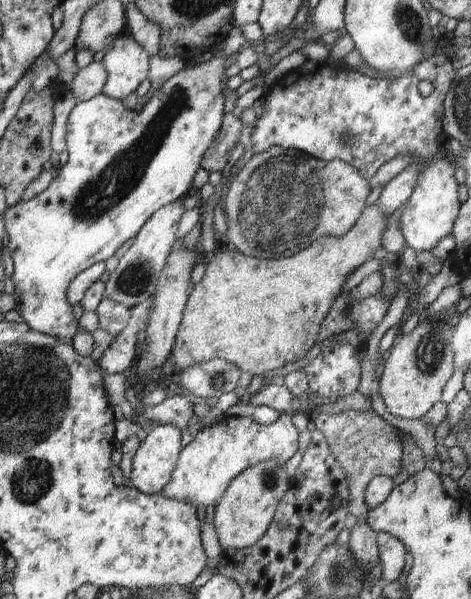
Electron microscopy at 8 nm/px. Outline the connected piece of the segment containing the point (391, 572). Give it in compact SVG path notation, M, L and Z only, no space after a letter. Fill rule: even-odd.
M388 532L376 535L379 549L380 563L383 569L383 578L386 583L392 583L400 577L404 569L407 549L404 543Z

